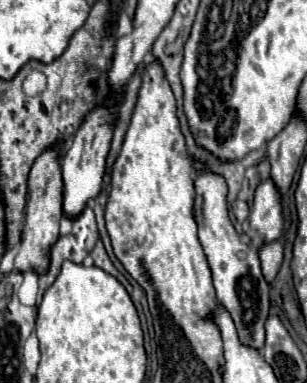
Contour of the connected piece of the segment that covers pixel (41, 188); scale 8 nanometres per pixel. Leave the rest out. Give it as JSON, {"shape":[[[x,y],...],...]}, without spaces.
{"shape":[[[46,148],[38,160],[34,160],[34,168],[28,176],[28,204],[26,204],[26,226],[24,226],[24,240],[20,244],[20,252],[16,256],[16,270],[36,270],[46,272],[48,268],[48,256],[46,250],[58,240],[60,232],[60,218],[64,214],[62,210],[62,168],[60,168],[60,152],[58,148]]]}

